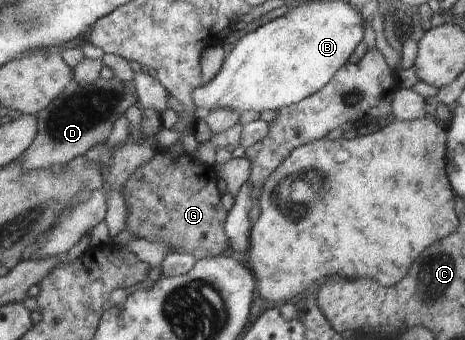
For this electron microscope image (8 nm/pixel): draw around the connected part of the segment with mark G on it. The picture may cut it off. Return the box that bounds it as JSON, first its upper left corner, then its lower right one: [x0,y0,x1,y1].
[122,150,228,261]

